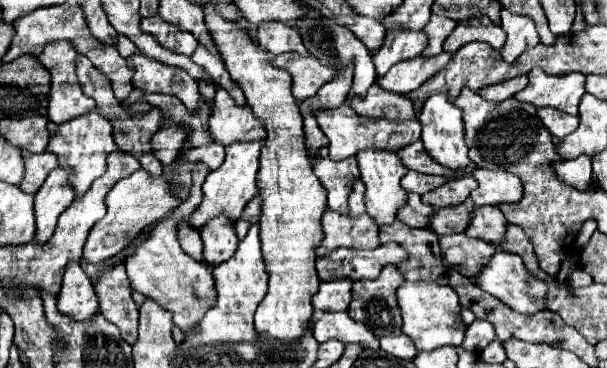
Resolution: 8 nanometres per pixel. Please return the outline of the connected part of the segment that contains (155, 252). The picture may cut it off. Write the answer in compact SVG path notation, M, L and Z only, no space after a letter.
M194 162L192 186L190 186L188 198L180 206L176 206L166 218L152 224L150 230L144 232L144 240L140 240L134 246L132 254L128 254L124 260L132 290L142 292L144 296L148 296L148 298L156 300L158 304L162 304L164 308L168 308L174 314L174 324L180 330L196 326L202 320L202 316L214 306L214 298L216 298L212 270L204 262L198 262L192 256L188 256L180 248L180 242L178 242L178 224L184 218L190 218L190 214L200 206L202 184L204 184L208 172L210 172L210 168L206 170L206 164Z

